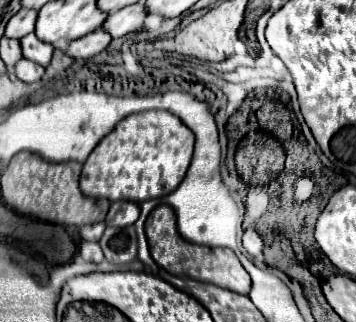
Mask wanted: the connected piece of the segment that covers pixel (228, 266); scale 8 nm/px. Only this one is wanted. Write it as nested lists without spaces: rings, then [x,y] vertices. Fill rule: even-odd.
[[[158,205],[148,215],[148,219],[154,221],[148,229],[148,245],[150,245],[152,259],[160,267],[164,267],[168,273],[184,275],[184,277],[204,281],[204,283],[214,283],[214,285],[220,285],[224,289],[232,289],[232,291],[244,293],[244,295],[250,293],[250,275],[242,267],[242,263],[238,261],[238,257],[234,255],[232,249],[204,247],[204,245],[194,245],[194,243],[182,239],[180,233],[176,231],[176,215],[174,215],[172,207],[168,207],[168,205]]]

